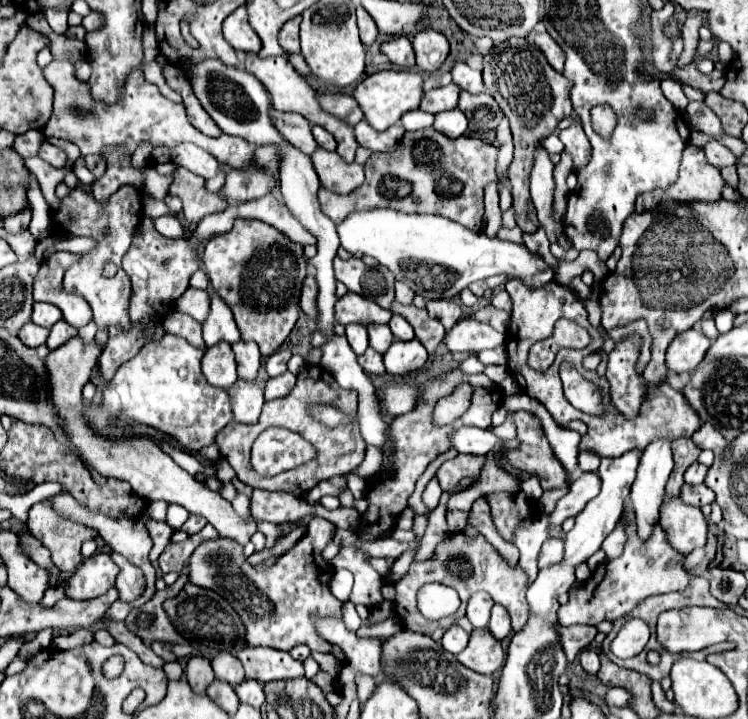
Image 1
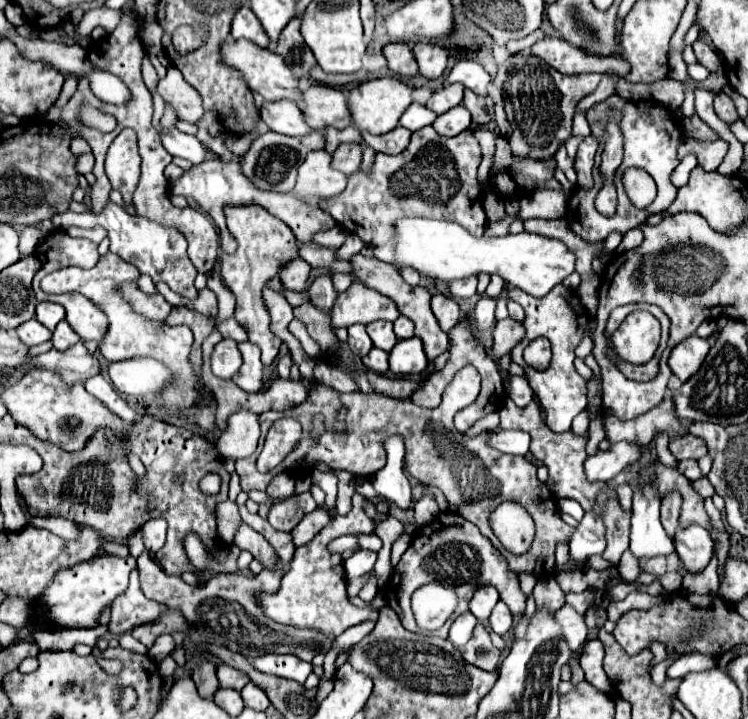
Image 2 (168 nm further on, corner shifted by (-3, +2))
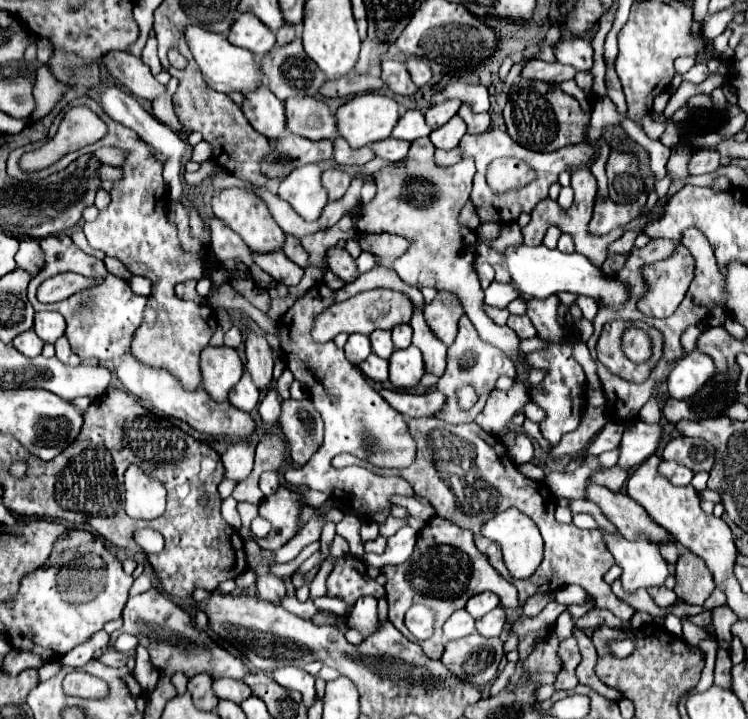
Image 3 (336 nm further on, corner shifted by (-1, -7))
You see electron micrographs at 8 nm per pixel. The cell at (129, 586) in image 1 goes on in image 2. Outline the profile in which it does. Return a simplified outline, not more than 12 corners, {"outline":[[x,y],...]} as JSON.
{"outline":[[138,572],[126,592],[112,602],[112,634],[154,622],[166,606],[150,606]]}

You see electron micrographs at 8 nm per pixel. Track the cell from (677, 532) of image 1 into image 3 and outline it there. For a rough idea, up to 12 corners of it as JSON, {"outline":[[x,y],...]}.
{"outline":[[680,555],[674,593],[682,603],[704,605],[716,587],[706,563]]}

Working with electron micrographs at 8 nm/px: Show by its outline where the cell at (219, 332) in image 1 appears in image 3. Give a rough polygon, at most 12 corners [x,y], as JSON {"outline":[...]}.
{"outline":[[240,327],[224,335],[224,345],[238,349],[244,343]]}

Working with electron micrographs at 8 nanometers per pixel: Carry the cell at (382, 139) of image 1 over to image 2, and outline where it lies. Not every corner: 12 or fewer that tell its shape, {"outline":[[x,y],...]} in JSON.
{"outline":[[396,126],[388,134],[362,130],[366,146],[398,154],[408,146],[410,130]]}

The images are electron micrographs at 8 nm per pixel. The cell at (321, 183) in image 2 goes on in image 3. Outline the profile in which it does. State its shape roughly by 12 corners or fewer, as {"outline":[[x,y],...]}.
{"outline":[[316,163],[294,169],[276,195],[316,221],[328,195]]}

